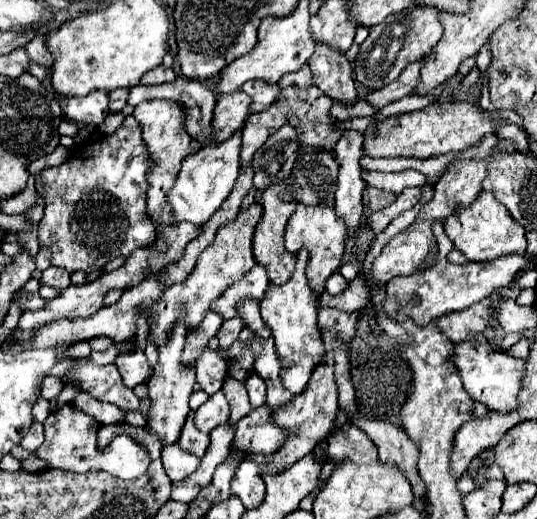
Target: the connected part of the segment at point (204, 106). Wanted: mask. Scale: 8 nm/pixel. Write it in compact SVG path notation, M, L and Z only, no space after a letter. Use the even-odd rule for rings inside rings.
M177 76L169 84L159 84L159 86L131 86L127 104L137 106L145 100L155 100L155 98L171 98L179 100L187 110L187 132L197 138L203 146L217 144L215 142L215 130L211 126L213 120L213 108L215 108L215 94L201 84L199 80L189 80L183 76Z

